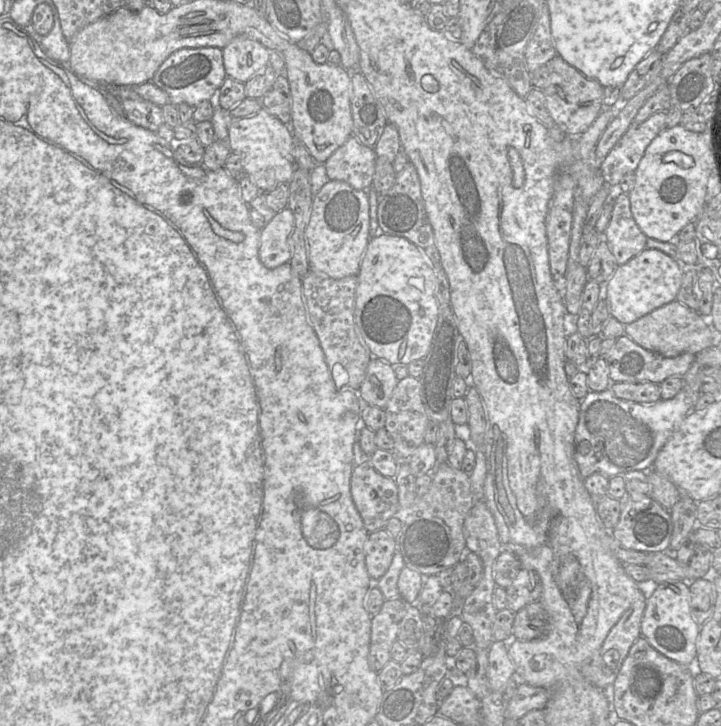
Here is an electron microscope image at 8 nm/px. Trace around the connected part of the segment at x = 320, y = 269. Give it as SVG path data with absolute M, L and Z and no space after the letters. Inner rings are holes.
M329 180L314 196L306 228L310 270L334 279L357 275L370 237L368 192Z

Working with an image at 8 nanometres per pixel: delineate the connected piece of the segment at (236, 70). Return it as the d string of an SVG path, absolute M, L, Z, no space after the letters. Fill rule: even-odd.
M246 36L234 38L222 50L226 75L242 83L269 64L269 49Z

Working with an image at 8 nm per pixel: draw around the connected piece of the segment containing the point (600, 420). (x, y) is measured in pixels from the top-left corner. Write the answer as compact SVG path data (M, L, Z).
M610 387L602 392L588 391L581 400L578 423L575 430L575 460L583 478L598 472L607 478L624 476L632 471L648 471L653 468L655 459L678 430L685 417L694 410L695 404L702 394L694 393L684 387L672 399L660 399L655 403L640 404L617 398Z

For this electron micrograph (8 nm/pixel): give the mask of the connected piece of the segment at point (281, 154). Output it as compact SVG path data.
M263 107L254 115L231 119L228 145L242 160L245 173L260 191L269 191L280 183L291 181L296 169L293 157L293 132L289 125L269 114Z

